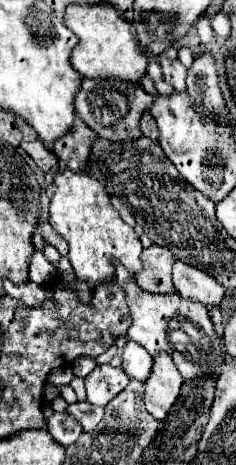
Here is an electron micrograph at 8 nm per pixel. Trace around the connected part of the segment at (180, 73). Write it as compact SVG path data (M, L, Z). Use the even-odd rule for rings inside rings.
M159 55L159 63L163 69L163 79L175 89L175 91L185 91L185 77L187 69L179 59L167 59L165 55Z

